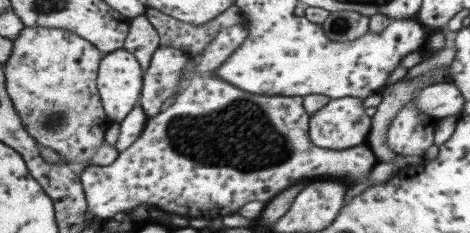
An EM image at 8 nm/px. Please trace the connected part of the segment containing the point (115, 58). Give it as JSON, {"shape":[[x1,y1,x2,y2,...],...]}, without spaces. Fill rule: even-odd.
{"shape":[[122,48,104,55,97,80,106,112,119,124,140,102,145,84,145,70,128,51]]}

